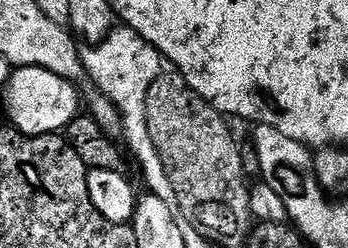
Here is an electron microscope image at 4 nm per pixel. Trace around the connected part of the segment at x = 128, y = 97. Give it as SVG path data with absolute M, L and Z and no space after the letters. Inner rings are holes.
M125 26L115 27L112 31L110 31L108 35L105 36L104 39L101 40L101 42L96 45L87 47L85 50L87 52L83 51L80 56L81 67L84 69L84 72L86 68L87 74L90 75L91 82L94 83L100 91L102 91L101 95L114 105L114 110L120 117L120 136L123 136L123 138L126 139L127 145L125 144L125 147L128 149L128 152L128 147L130 147L130 152L132 155L134 155L135 162L138 163L140 167L142 167L142 172L147 176L148 179L159 180L159 182L165 181L166 171L164 170L164 162L160 162L160 154L156 150L156 142L152 142L152 134L148 134L148 118L146 117L146 99L148 98L148 90L150 89L150 84L152 82L156 82L156 78L161 74L161 72L164 71L164 61L161 54L158 53L158 51L154 49L154 47L152 47L144 37L142 37L140 34L136 34L136 30L132 30L131 28L127 28Z

